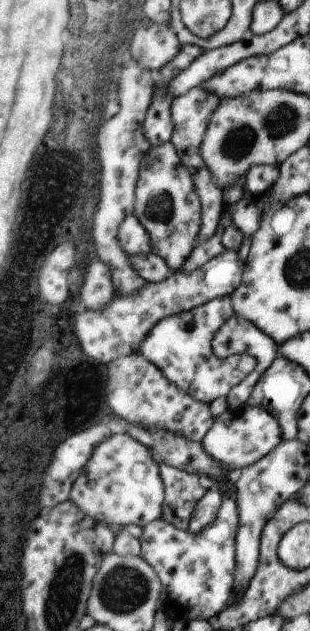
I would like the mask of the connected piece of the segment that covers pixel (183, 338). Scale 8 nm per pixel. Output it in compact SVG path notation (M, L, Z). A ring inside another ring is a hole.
M231 296L215 298L205 306L161 320L157 326L153 326L153 330L141 342L137 352L143 354L151 364L155 364L163 372L163 376L171 384L175 384L181 392L193 396L199 402L211 404L217 396L227 396L229 390L233 390L233 386L243 382L255 370L255 364L257 364L257 360L249 354L231 356L223 360L215 356L211 348L213 336L233 316L235 316L235 310L231 304Z

